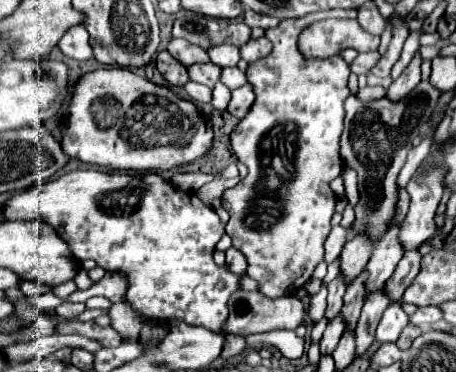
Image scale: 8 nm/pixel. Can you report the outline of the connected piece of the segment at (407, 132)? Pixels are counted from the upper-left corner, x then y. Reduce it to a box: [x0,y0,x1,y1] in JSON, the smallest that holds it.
[340,82,440,240]

